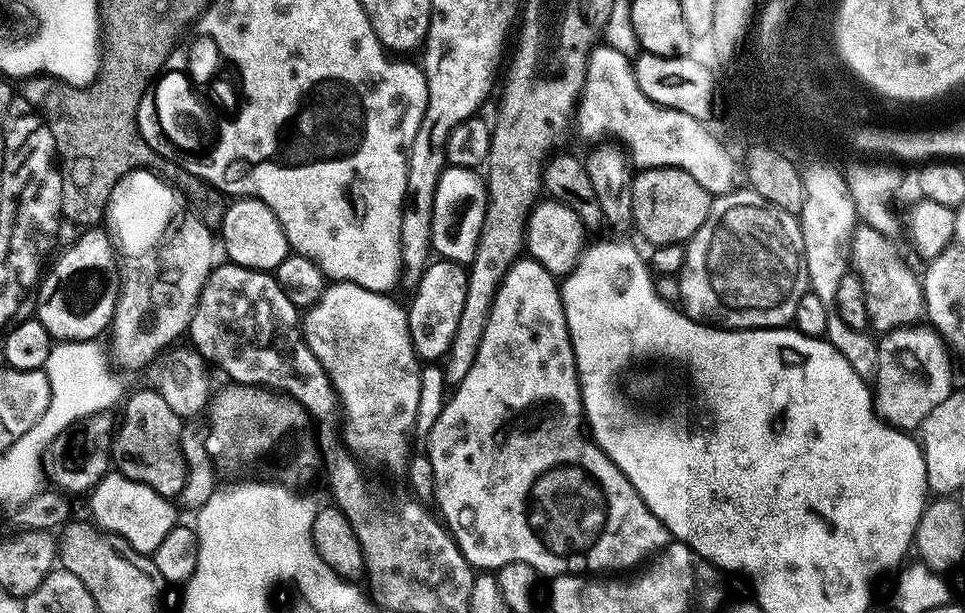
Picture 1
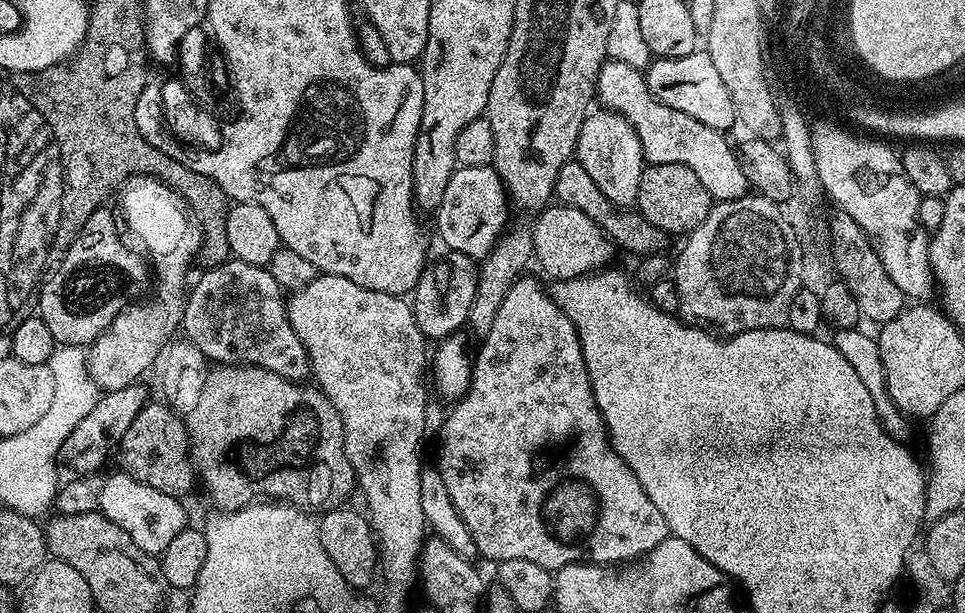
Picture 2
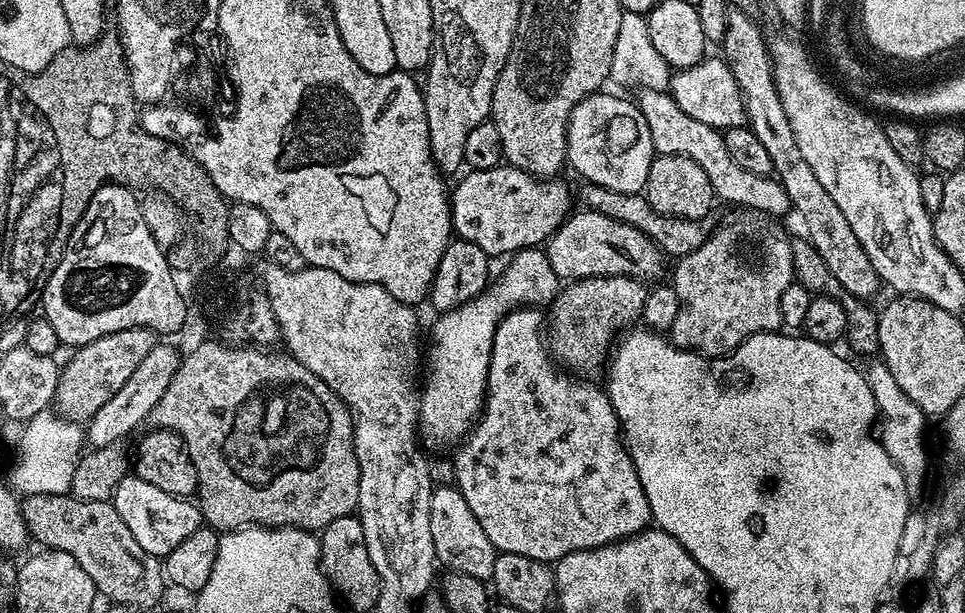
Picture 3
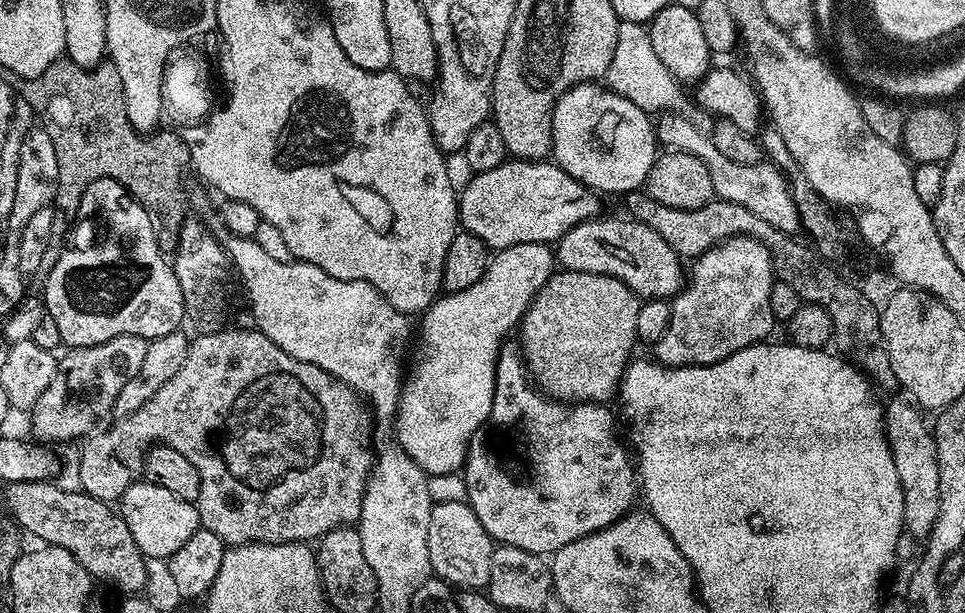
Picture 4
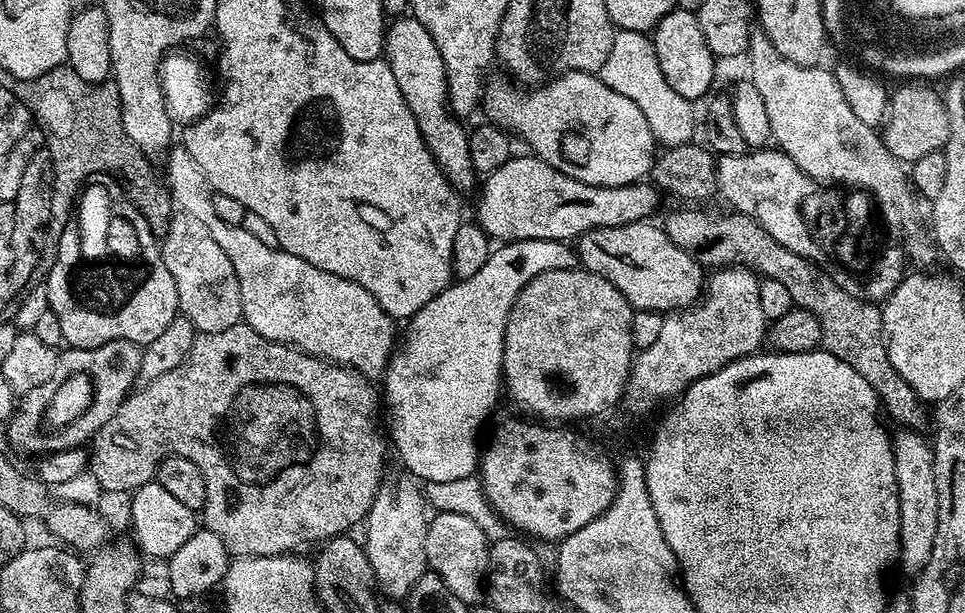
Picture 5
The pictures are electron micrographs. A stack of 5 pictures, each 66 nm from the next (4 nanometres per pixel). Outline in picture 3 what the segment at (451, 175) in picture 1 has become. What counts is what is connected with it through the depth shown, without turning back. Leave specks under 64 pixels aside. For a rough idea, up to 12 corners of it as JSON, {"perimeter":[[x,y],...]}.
{"perimeter":[[469,171],[452,230],[490,258],[543,245],[573,211],[560,178]]}

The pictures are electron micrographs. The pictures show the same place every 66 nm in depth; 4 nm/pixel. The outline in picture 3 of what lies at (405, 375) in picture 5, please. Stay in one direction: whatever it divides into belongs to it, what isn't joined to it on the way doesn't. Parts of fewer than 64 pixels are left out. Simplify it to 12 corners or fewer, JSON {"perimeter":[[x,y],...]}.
{"perimeter":[[522,248],[474,299],[436,318],[419,429],[463,437],[487,395],[505,315],[560,281]]}

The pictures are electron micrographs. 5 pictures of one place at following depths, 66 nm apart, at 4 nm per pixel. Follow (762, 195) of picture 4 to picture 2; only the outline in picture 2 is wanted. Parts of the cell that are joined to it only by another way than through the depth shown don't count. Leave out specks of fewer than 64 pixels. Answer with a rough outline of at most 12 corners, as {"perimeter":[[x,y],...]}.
{"perimeter":[[611,58],[596,96],[621,112],[648,164],[685,164],[713,201],[750,188],[737,149],[653,96]]}

